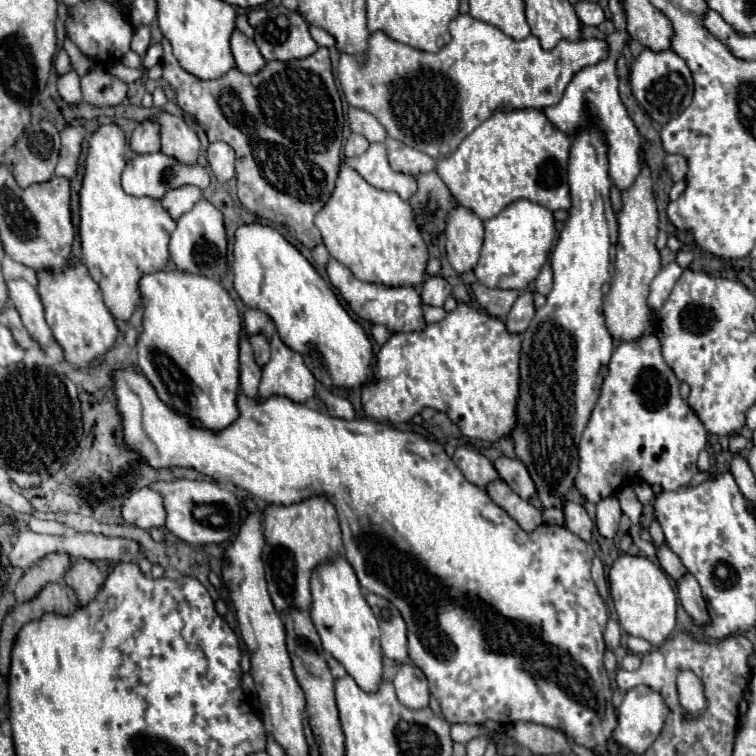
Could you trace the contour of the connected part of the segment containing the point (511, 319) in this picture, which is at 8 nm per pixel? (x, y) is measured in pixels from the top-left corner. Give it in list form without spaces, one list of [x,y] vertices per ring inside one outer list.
[[[524,290],[518,300],[514,302],[510,314],[508,314],[508,320],[506,320],[506,326],[510,332],[514,334],[520,334],[528,328],[530,320],[534,316],[534,300],[532,300],[532,292]]]

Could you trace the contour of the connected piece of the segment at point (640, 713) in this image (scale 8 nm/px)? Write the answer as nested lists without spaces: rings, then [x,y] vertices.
[[[636,686],[626,692],[618,708],[618,726],[612,740],[630,752],[646,752],[664,726],[668,706],[658,692],[648,686]]]

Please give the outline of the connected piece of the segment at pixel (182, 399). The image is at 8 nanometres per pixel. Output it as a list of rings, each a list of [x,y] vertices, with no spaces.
[[[164,270],[156,272],[156,274],[146,274],[140,280],[140,294],[142,294],[142,302],[144,302],[144,330],[142,330],[142,334],[138,338],[138,344],[136,344],[140,372],[150,380],[156,394],[160,396],[160,400],[166,406],[170,406],[174,412],[178,412],[180,416],[188,416],[192,426],[206,428],[206,430],[212,430],[212,432],[220,432],[220,430],[228,428],[240,416],[236,400],[238,400],[238,392],[240,392],[240,360],[238,360],[238,352],[240,352],[242,320],[240,320],[240,314],[238,314],[238,308],[236,308],[234,300],[230,298],[230,294],[222,288],[222,284],[216,278],[206,278],[206,276],[186,274],[186,272],[164,272]]]

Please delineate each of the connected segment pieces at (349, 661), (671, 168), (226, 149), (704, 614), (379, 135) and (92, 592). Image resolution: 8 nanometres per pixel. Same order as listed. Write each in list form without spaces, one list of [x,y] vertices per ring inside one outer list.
[[[346,558],[330,560],[326,564],[320,564],[314,570],[312,574],[312,622],[322,638],[324,650],[332,652],[332,656],[346,668],[346,672],[356,680],[356,684],[364,692],[376,692],[380,684],[384,682],[384,662],[382,662],[384,654],[380,648],[380,628],[378,628],[378,620],[372,608],[364,600],[362,588],[356,580],[356,574],[352,572],[352,566],[346,562]]]
[[[668,154],[664,164],[666,164],[666,170],[670,172],[674,182],[682,180],[686,176],[686,172],[688,172],[688,160],[684,156],[680,156],[680,154]]]
[[[214,142],[208,146],[208,164],[220,182],[234,178],[234,150],[226,142]]]
[[[686,574],[678,582],[678,598],[680,598],[684,610],[694,618],[696,624],[700,624],[700,626],[712,624],[712,618],[708,616],[706,600],[704,600],[704,596],[700,592],[700,584],[696,582],[696,578],[692,574]]]
[[[350,108],[348,118],[350,118],[350,130],[352,132],[362,134],[368,142],[384,142],[386,130],[382,128],[382,124],[372,114],[358,110],[358,108]]]
[[[88,560],[74,562],[64,576],[64,582],[76,592],[80,606],[96,598],[96,594],[104,586],[104,580],[106,580],[106,574],[94,562],[88,562]]]

